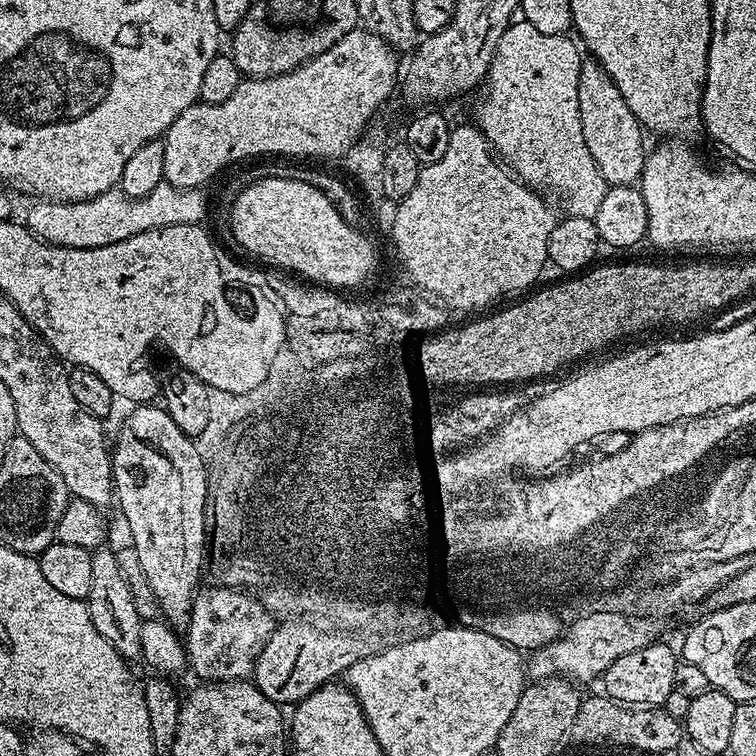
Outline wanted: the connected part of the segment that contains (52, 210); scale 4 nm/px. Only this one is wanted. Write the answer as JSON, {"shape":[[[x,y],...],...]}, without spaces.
{"shape":[[[165,182],[154,186],[154,190],[150,190],[150,194],[146,194],[137,200],[123,196],[118,190],[104,192],[101,196],[95,196],[89,200],[65,202],[63,200],[45,199],[43,202],[36,202],[36,205],[33,206],[30,226],[37,236],[43,238],[49,244],[65,246],[113,244],[114,242],[122,242],[134,234],[142,234],[151,228],[165,228],[181,222],[197,221],[199,219],[197,216],[203,213],[203,208],[200,206],[199,190],[200,188],[176,188]]]}

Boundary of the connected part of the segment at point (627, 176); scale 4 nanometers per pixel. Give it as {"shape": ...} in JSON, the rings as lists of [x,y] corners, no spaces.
{"shape":[[[588,58],[580,65],[578,74],[578,110],[582,118],[582,134],[586,137],[586,146],[590,154],[602,170],[602,178],[606,178],[608,185],[635,185],[640,179],[644,169],[645,129],[634,118],[634,110],[626,106],[626,98],[618,86],[614,86],[614,80],[596,60]]]}

